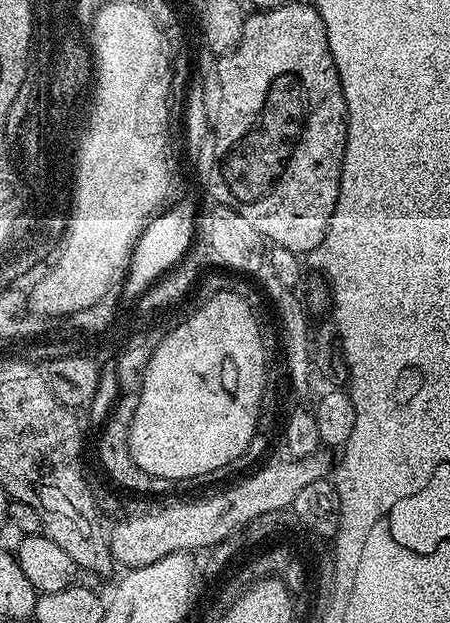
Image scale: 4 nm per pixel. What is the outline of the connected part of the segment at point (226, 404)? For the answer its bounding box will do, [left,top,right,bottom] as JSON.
[128,297,264,480]

